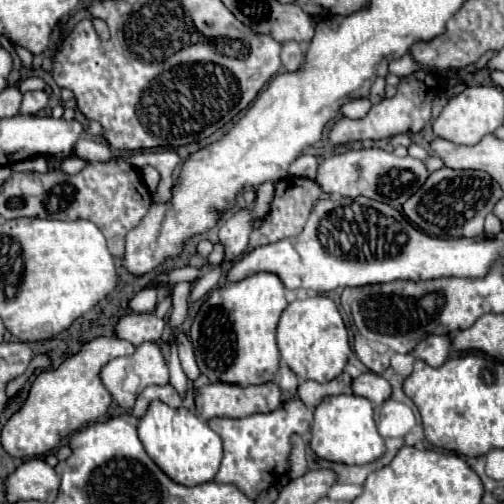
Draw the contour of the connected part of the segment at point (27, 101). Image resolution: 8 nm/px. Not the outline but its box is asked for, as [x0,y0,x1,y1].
[21,91,49,115]

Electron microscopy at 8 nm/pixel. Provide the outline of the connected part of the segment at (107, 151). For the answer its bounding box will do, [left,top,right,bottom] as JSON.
[73,137,119,163]

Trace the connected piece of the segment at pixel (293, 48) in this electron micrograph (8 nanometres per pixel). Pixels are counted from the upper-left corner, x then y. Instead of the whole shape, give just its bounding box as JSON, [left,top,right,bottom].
[281,41,303,71]

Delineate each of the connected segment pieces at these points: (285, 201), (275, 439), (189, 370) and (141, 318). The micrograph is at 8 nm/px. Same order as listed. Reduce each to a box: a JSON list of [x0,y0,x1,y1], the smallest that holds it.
[[249,177,323,249],[209,399,313,497],[177,333,201,381],[115,313,165,347]]

